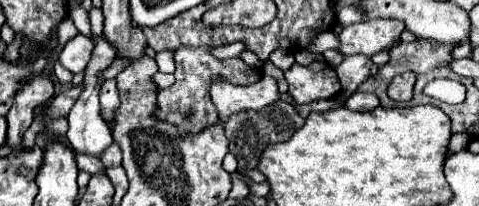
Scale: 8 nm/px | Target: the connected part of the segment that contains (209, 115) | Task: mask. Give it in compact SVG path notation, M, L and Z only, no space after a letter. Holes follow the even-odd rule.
M181 47L175 51L175 83L169 89L159 91L157 97L157 119L167 119L167 123L175 123L183 135L195 135L217 123L217 109L209 97L209 83L213 77L223 77L235 85L251 85L261 79L259 71L253 71L241 59L225 59L219 61L209 53L209 47ZM213 75L213 77L211 77Z

